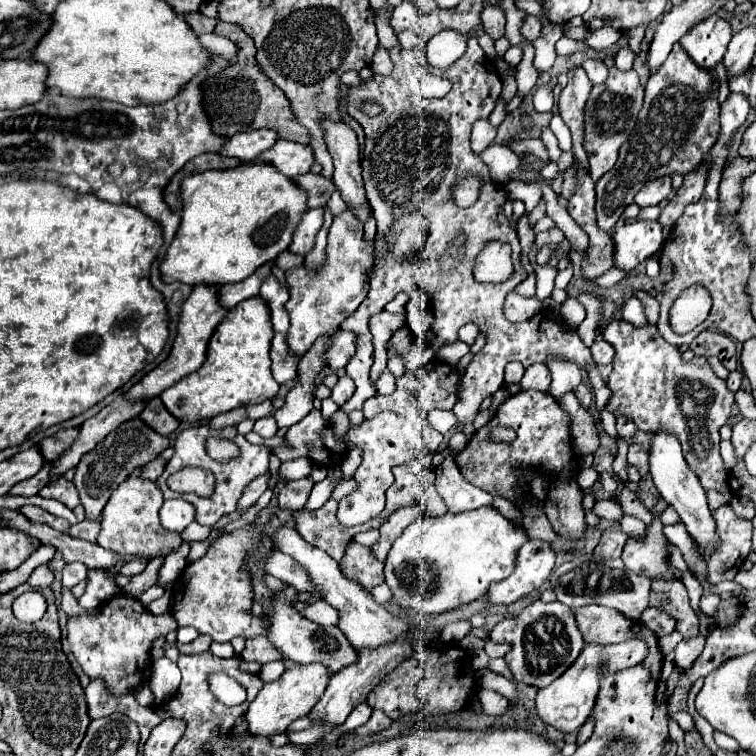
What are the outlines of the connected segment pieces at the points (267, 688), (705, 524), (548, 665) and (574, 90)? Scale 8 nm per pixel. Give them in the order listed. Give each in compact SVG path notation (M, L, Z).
M303 664L303 666L295 666L283 672L281 678L267 682L257 698L249 704L249 710L245 714L247 724L249 724L249 732L255 736L275 736L287 730L287 726L301 718L307 716L311 712L311 706L315 706L315 702L319 702L323 690L327 688L331 672L325 666L319 664Z
M663 432L655 434L649 452L651 452L651 458L649 458L651 478L653 478L659 494L663 496L663 500L667 504L671 504L677 510L677 514L681 516L681 520L687 526L689 534L693 536L693 540L705 552L715 552L721 546L721 538L719 538L719 532L717 532L717 526L715 526L715 518L711 514L709 502L707 502L707 492L703 490L703 486L699 486L699 478L695 478L695 472L689 470L685 458L683 458L679 440L675 440L673 436L663 434Z
M535 600L527 608L519 612L515 618L505 618L499 622L491 632L489 638L499 644L509 644L511 650L505 654L505 660L515 676L517 682L531 684L535 688L549 686L553 680L557 680L579 656L583 648L583 640L577 628L577 622L573 618L573 610L569 606L555 602L541 602Z
M581 66L571 68L567 72L567 78L569 78L569 82L559 96L559 114L571 130L575 158L583 166L587 166L587 154L583 150L583 106L591 92L591 82Z

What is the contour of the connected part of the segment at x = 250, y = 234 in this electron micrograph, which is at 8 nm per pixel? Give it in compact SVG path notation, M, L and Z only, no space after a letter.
M241 162L235 168L227 170L205 170L193 176L187 176L181 182L183 210L181 210L181 226L177 230L175 240L171 242L167 256L161 264L161 274L165 282L181 280L185 284L235 284L253 274L261 264L275 260L281 252L285 252L293 240L295 226L301 222L307 206L307 194L295 186L291 178L279 174L275 166L265 162Z

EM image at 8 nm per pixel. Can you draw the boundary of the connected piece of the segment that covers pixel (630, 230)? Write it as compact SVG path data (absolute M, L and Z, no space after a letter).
M633 220L613 230L615 242L615 266L631 272L637 264L645 262L657 250L663 248L661 224L649 220Z

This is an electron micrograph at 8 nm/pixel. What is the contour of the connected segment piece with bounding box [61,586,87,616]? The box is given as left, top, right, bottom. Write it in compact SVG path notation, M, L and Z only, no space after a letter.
M61 588L61 608L65 610L67 616L75 616L75 614L85 614L87 610L77 606L77 598L73 596L73 592L69 588Z

